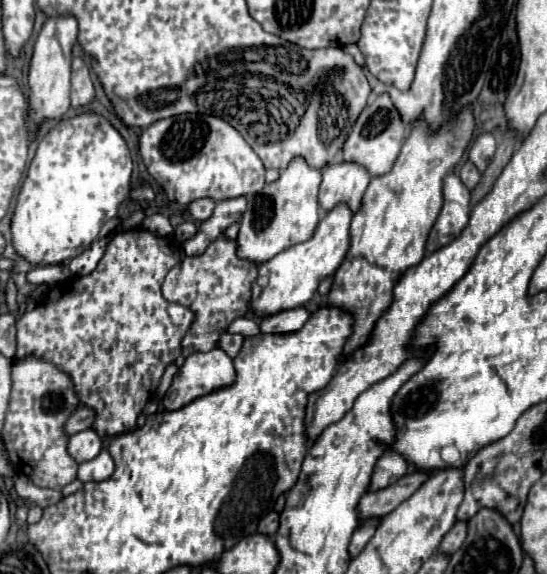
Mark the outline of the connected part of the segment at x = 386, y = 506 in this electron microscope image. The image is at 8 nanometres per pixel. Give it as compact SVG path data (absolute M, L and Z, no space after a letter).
M414 472L414 474L400 478L396 484L392 484L384 490L364 494L364 498L360 498L360 506L356 506L360 510L360 522L364 522L364 518L380 518L382 520L400 502L410 498L426 478L428 476L424 472Z

